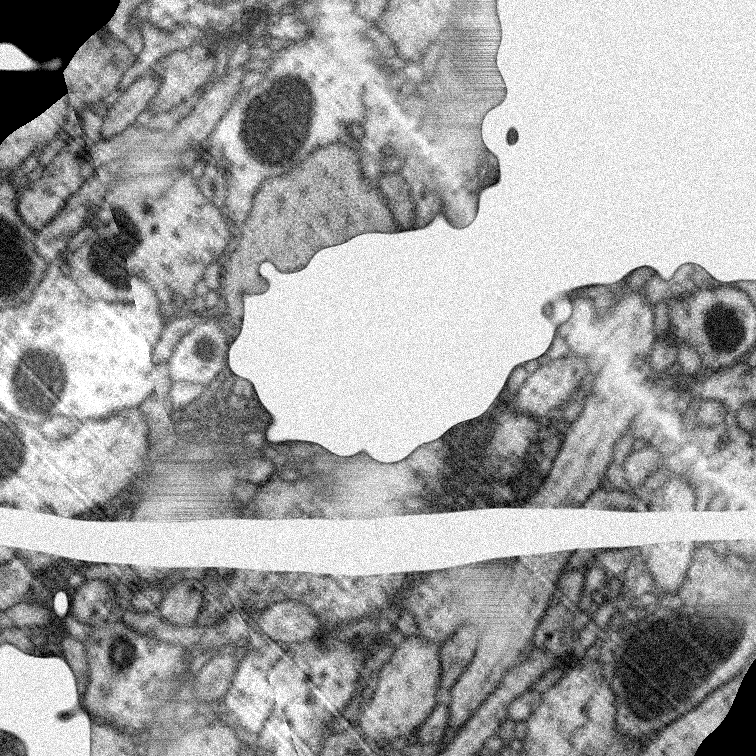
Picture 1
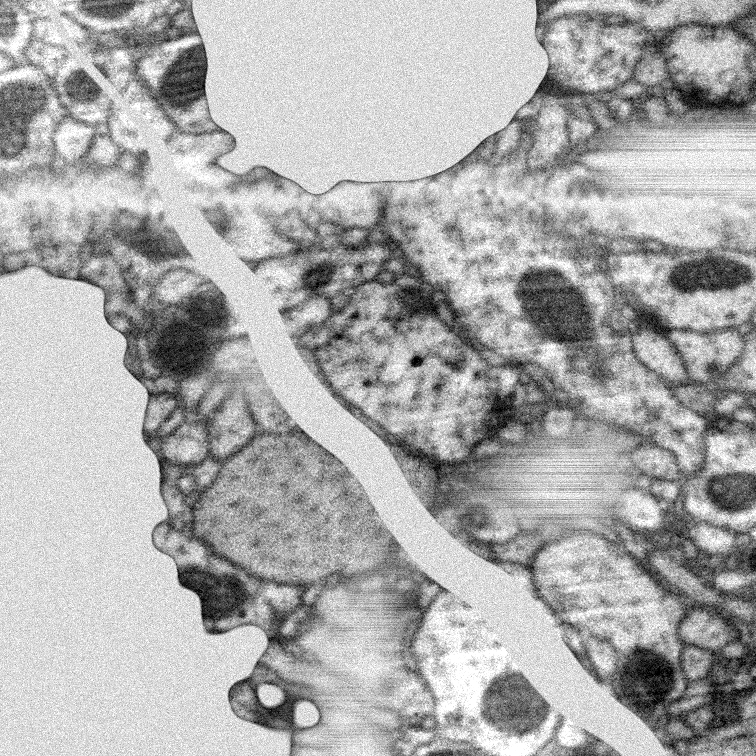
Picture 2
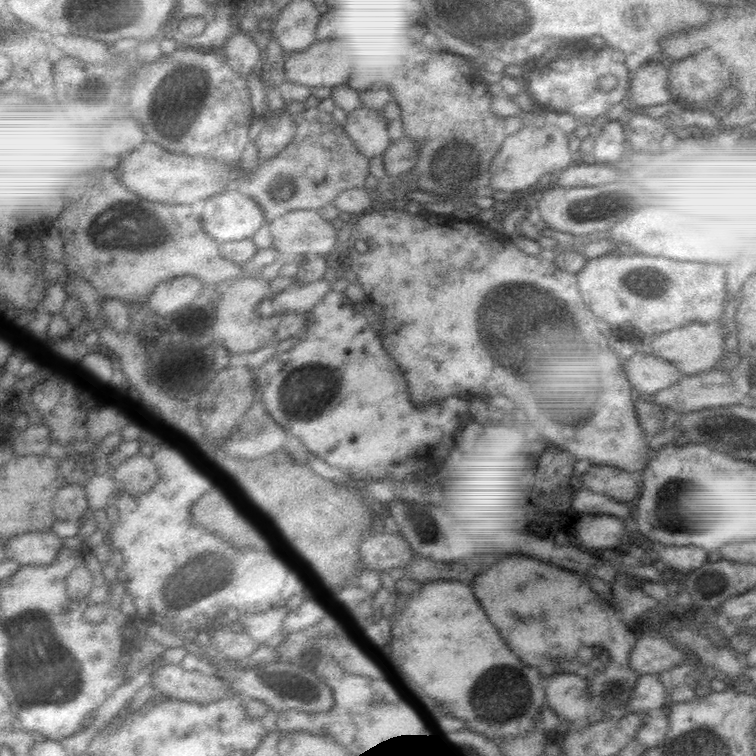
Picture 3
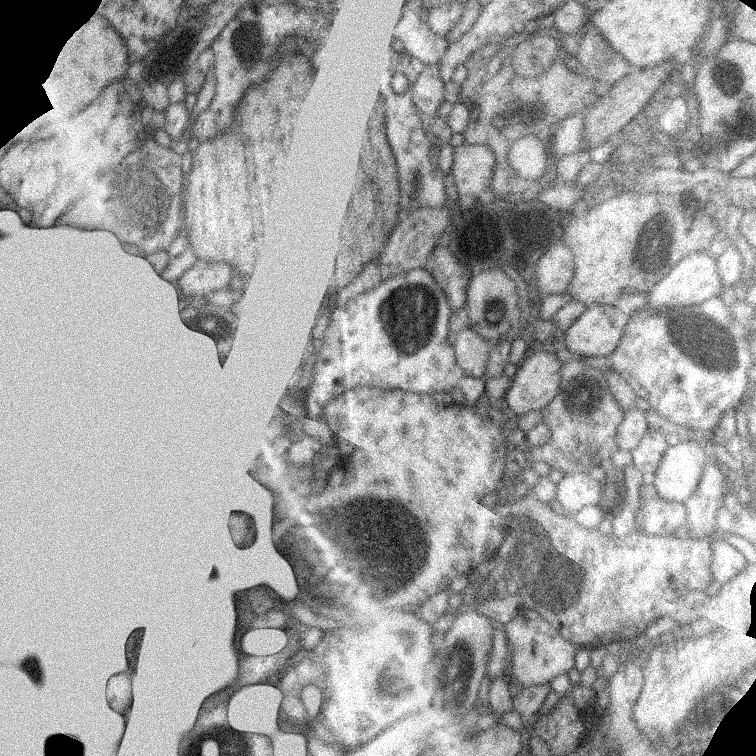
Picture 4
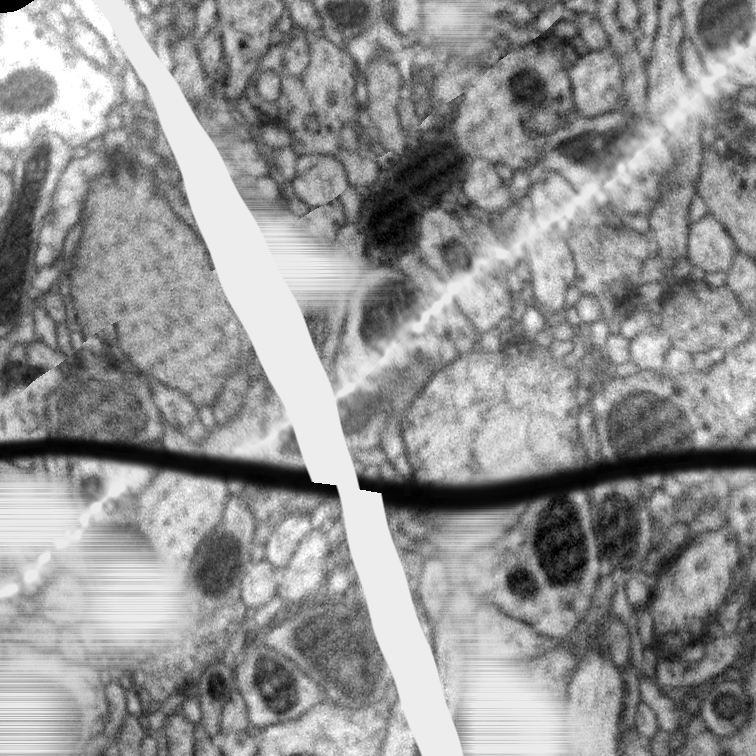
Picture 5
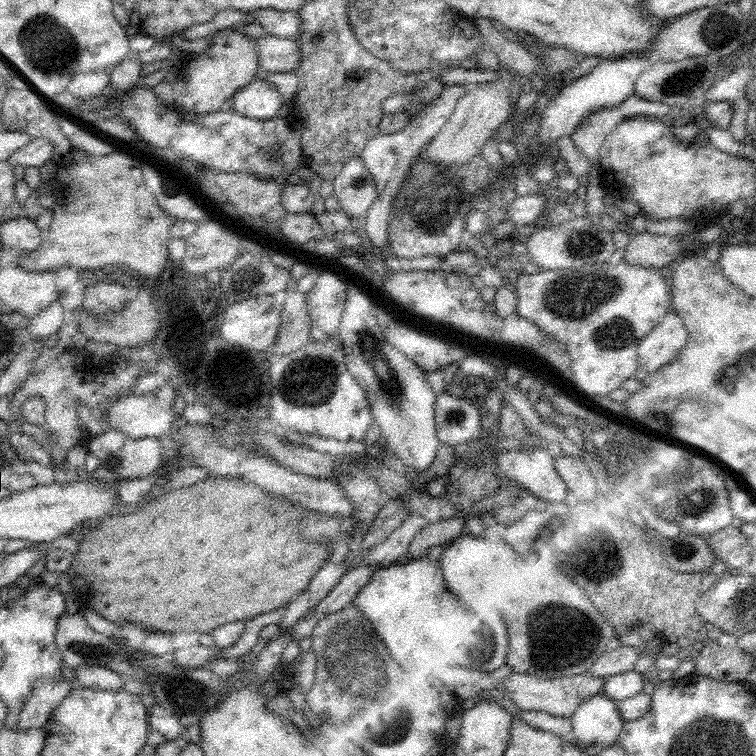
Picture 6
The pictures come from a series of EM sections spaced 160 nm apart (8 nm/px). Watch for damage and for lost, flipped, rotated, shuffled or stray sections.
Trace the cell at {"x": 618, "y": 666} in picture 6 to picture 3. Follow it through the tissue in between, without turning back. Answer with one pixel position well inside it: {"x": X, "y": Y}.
{"x": 652, "y": 655}

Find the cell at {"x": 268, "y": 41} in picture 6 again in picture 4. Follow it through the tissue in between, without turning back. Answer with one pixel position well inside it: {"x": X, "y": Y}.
{"x": 660, "y": 516}

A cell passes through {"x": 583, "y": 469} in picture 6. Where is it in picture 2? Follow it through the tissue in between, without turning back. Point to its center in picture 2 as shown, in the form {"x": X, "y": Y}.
{"x": 653, "y": 461}

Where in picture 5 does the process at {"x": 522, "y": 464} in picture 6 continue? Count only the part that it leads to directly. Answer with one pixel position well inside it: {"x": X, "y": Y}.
{"x": 288, "y": 532}

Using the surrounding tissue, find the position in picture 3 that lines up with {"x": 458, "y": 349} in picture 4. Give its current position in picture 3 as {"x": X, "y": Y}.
{"x": 308, "y": 328}

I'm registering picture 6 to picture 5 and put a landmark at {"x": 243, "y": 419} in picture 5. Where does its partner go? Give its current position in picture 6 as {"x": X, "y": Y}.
{"x": 366, "y": 494}

